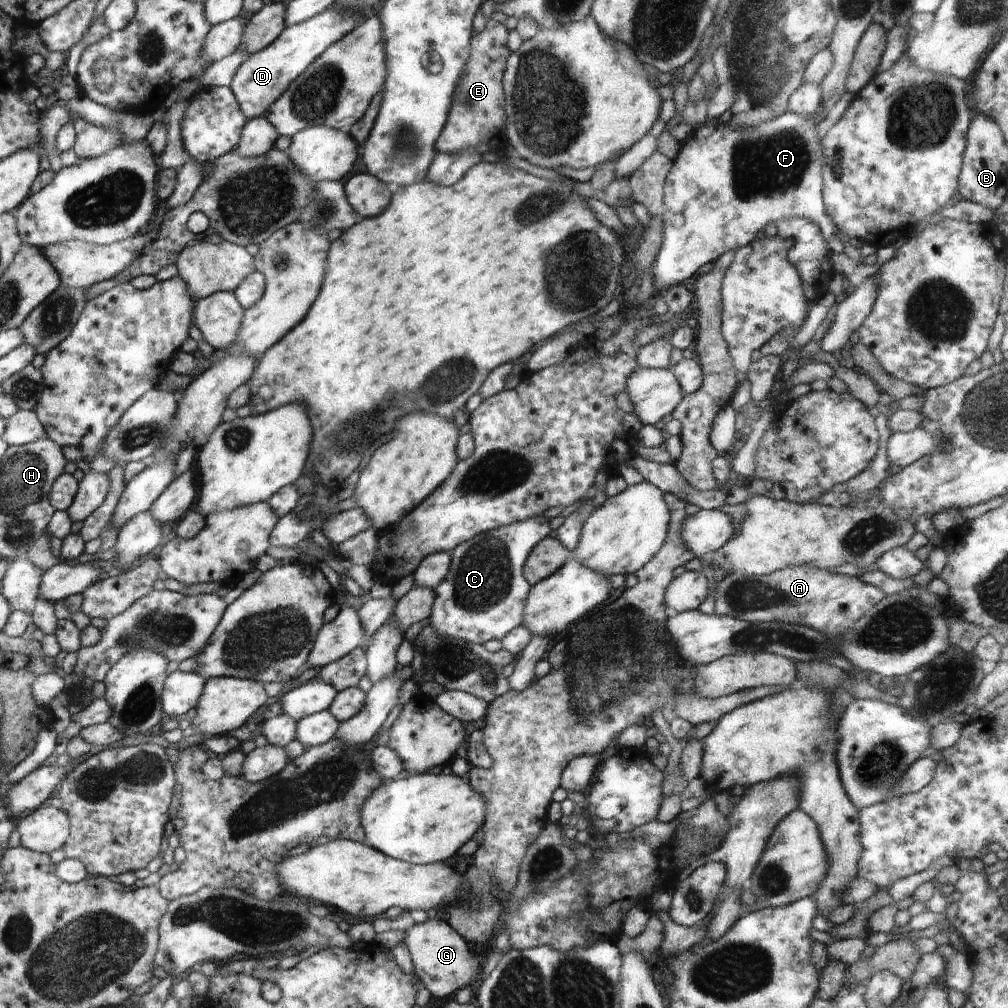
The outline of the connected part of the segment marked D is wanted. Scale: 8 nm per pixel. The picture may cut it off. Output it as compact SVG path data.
M326 9L297 25L285 26L266 48L250 55L240 63L229 87L232 89L246 120L264 117L273 102L320 56L331 44L362 23L364 13L348 9Z

